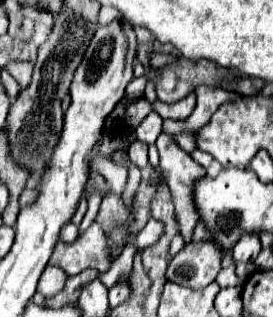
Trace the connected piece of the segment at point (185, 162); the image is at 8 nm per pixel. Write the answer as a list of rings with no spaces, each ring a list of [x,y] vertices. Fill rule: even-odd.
[[[161,132],[157,138],[157,148],[161,162],[159,166],[163,168],[163,176],[171,188],[173,194],[173,204],[179,220],[179,232],[183,234],[185,242],[191,240],[191,232],[197,224],[197,212],[191,200],[193,184],[195,180],[203,178],[206,175],[205,168],[197,164],[189,152],[185,152],[171,134]]]

